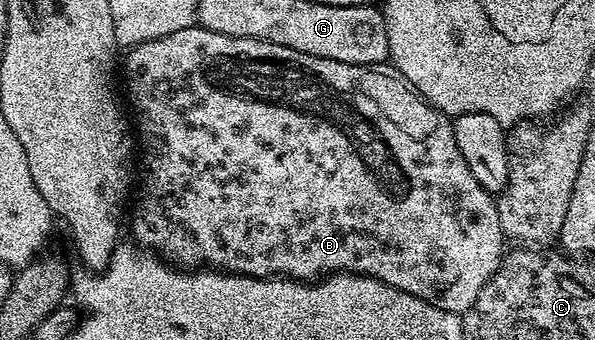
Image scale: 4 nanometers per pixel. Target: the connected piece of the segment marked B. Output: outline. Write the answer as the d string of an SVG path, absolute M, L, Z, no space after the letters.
M191 26L184 30L176 30L176 34L164 34L164 38L149 40L143 44L133 45L126 56L126 96L130 99L129 111L132 113L133 123L136 125L136 140L140 145L140 179L136 184L138 197L133 197L132 211L128 216L128 228L134 231L133 243L165 258L171 265L183 270L210 269L220 272L234 272L237 276L256 276L258 278L285 278L287 280L301 280L303 282L317 282L325 277L332 276L336 272L351 272L357 276L371 276L396 290L404 290L404 294L412 294L432 306L436 306L445 312L467 312L480 298L480 290L496 274L496 270L502 265L504 251L504 237L500 226L500 214L498 213L497 199L480 182L473 177L464 154L460 152L454 137L454 125L451 117L421 96L404 78L399 68L387 62L384 64L349 64L348 62L336 62L332 58L316 58L312 54L300 54L300 50L288 50L288 46L276 46L267 40L256 38L232 38L228 34L216 34L212 30L201 26Z

